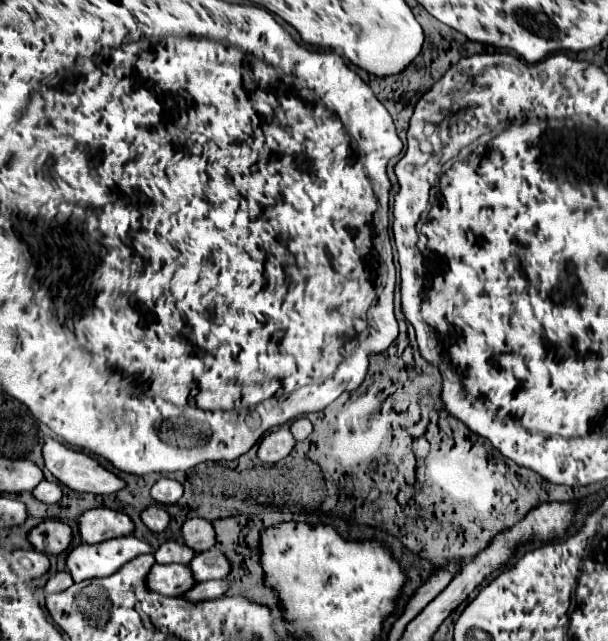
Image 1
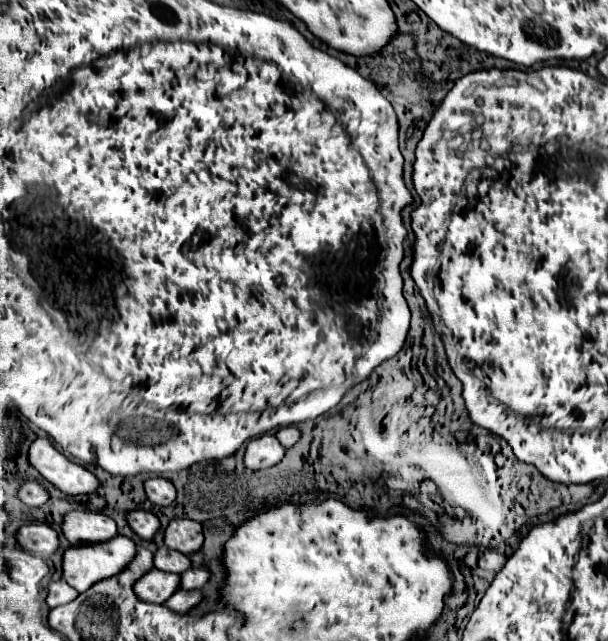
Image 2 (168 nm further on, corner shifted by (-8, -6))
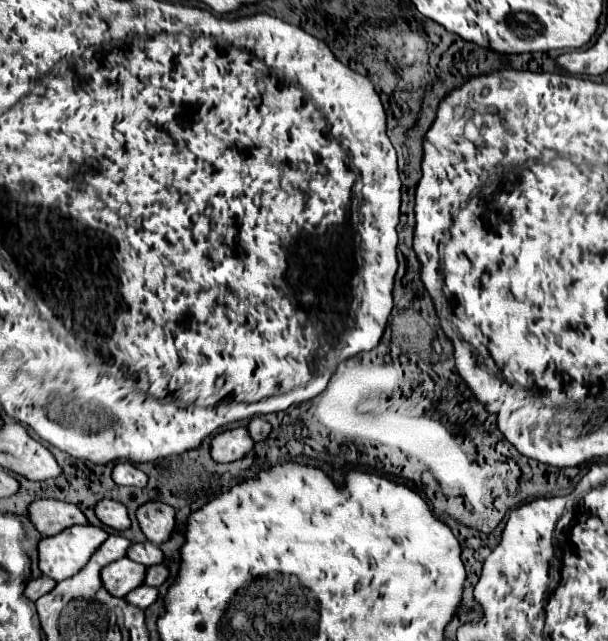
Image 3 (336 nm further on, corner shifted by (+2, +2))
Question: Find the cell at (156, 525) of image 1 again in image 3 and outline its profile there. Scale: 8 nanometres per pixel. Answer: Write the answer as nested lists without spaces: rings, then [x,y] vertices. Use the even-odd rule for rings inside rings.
[[[102,499],[98,505],[96,505],[96,515],[98,519],[112,527],[112,529],[118,529],[118,531],[124,531],[124,529],[130,529],[130,517],[128,517],[128,509],[124,503],[120,501],[114,501],[114,499]]]

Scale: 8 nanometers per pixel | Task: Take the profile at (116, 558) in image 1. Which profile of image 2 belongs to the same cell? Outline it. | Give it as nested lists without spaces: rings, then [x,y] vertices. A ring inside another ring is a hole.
[[[116,535],[104,545],[68,547],[62,555],[62,577],[70,587],[82,593],[96,581],[120,573],[134,555],[136,545],[124,535]]]

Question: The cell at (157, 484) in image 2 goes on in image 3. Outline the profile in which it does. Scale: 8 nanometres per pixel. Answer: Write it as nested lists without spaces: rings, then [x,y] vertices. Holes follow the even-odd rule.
[[[118,463],[112,471],[112,479],[118,485],[140,487],[140,489],[144,489],[148,485],[148,475],[144,471],[140,471],[134,463]]]

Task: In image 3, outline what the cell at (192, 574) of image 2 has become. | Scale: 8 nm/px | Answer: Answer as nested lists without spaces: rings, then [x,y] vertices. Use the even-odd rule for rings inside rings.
[[[162,563],[162,565],[154,565],[154,567],[148,567],[148,573],[146,573],[146,585],[152,585],[152,587],[160,587],[162,583],[166,583],[170,575],[170,569]]]

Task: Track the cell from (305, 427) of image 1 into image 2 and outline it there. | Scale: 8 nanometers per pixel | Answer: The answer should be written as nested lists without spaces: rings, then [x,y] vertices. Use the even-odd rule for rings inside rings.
[[[282,427],[276,431],[276,439],[280,441],[280,445],[284,445],[288,449],[300,439],[300,431],[296,427]]]

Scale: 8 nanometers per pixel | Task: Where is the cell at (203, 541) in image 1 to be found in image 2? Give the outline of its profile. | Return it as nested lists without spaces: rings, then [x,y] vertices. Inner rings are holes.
[[[172,519],[164,531],[164,543],[174,551],[190,555],[204,543],[202,525],[192,519]]]

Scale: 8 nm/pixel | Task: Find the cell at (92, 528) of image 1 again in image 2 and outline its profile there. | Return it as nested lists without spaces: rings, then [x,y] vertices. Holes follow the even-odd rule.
[[[68,511],[62,517],[62,533],[70,545],[86,545],[108,541],[118,533],[118,529],[116,523],[104,513]]]

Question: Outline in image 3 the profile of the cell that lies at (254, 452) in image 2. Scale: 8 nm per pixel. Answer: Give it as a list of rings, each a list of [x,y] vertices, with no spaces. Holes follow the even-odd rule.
[[[246,427],[224,431],[212,441],[212,459],[218,463],[232,463],[246,457],[254,449],[254,439]]]

